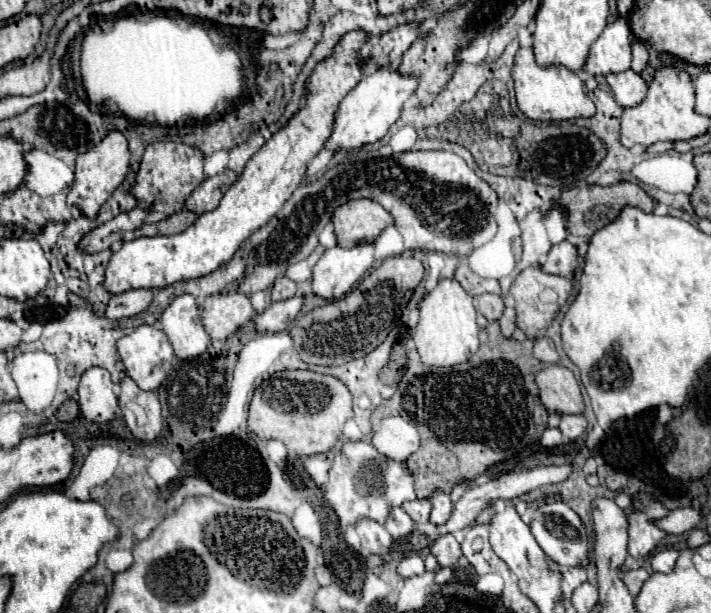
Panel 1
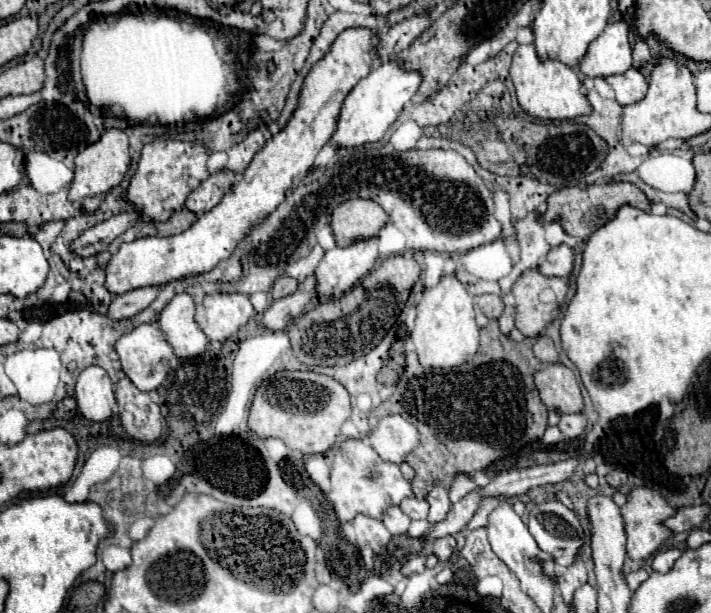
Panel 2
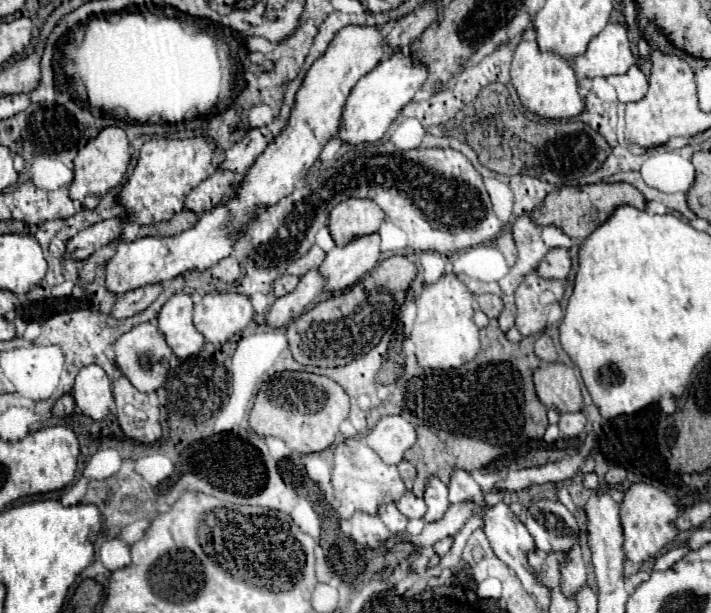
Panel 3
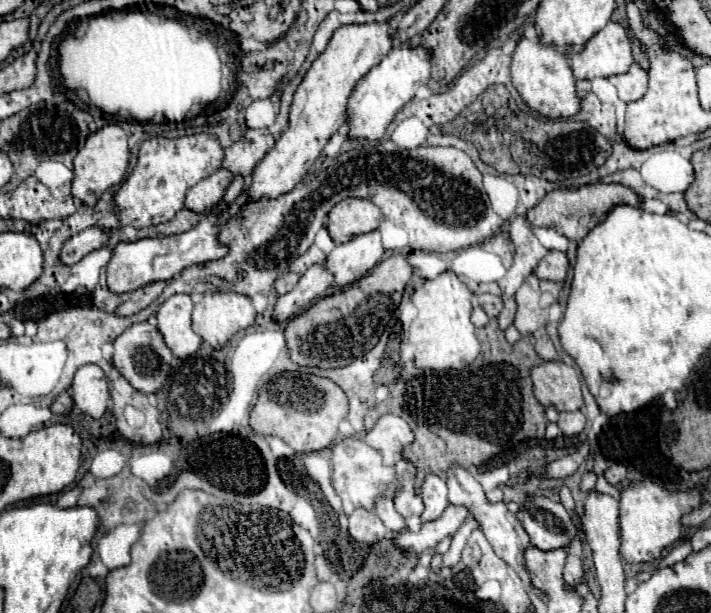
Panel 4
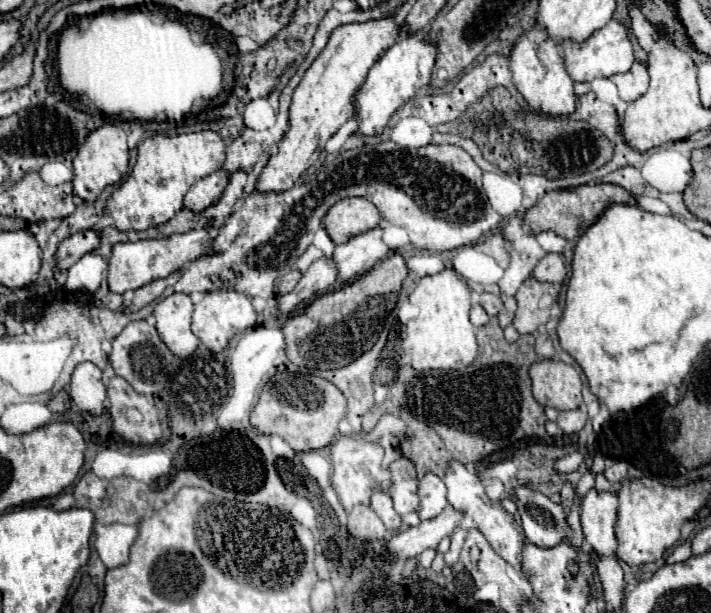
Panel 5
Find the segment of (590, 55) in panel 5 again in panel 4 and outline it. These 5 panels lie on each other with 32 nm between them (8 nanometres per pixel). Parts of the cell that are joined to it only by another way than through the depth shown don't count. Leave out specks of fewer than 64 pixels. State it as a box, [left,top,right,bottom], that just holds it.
[566,22,634,80]

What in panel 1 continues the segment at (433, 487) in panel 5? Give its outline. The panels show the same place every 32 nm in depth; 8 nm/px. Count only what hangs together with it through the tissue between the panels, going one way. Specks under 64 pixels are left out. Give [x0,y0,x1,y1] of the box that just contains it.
[430,490,452,524]

